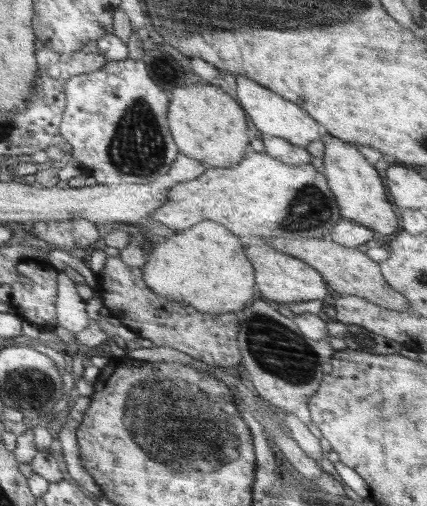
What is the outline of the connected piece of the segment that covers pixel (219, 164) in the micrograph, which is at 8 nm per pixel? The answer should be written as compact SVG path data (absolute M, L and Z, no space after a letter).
M211 83L195 84L177 87L171 95L169 124L173 123L173 136L183 155L207 163L209 168L233 168L243 160L245 149L249 147L251 129L247 129L246 112L223 88Z

